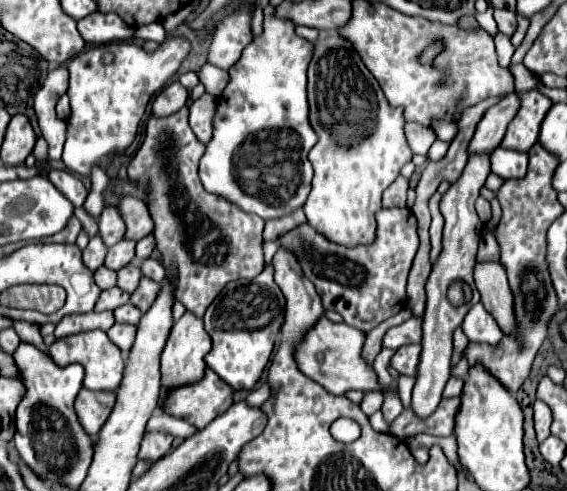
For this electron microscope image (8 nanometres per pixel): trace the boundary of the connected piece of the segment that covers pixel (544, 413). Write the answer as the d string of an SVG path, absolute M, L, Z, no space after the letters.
M535 401L533 405L535 411L535 433L537 433L537 441L545 441L549 437L549 427L551 427L551 409L543 403L543 401Z

